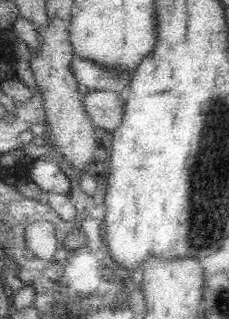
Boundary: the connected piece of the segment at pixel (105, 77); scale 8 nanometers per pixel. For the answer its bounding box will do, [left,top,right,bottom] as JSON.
[70,54,130,91]

